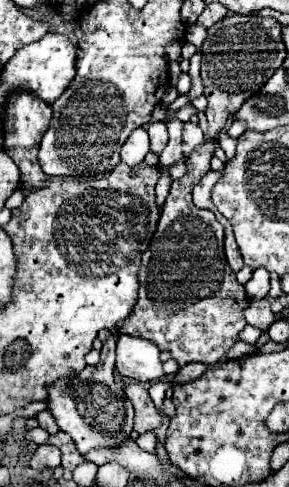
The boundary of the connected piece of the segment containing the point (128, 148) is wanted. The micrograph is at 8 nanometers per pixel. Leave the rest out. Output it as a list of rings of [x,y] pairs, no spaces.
[[[137,128],[131,132],[127,142],[121,146],[121,162],[125,162],[127,166],[137,166],[139,162],[143,162],[147,152],[149,152],[147,132],[143,128]]]

